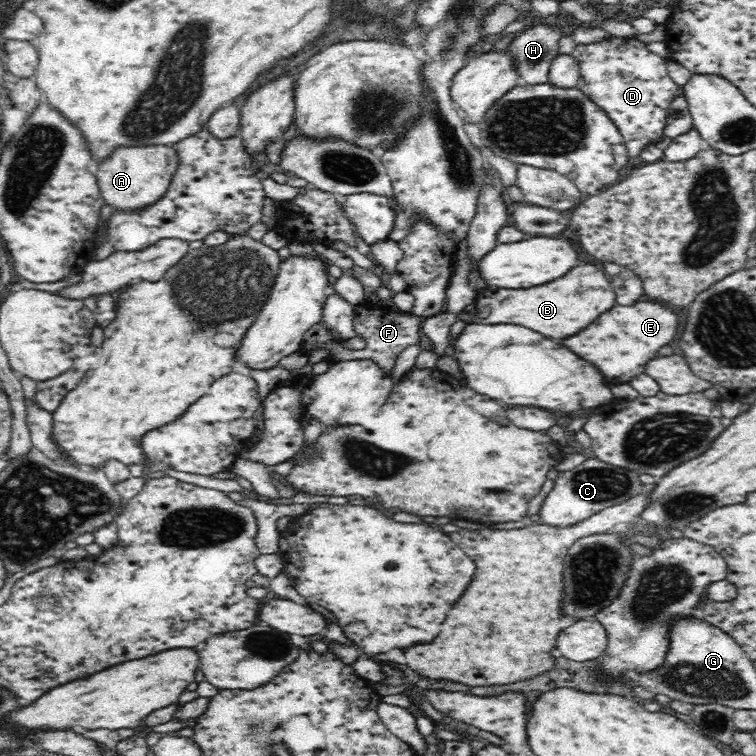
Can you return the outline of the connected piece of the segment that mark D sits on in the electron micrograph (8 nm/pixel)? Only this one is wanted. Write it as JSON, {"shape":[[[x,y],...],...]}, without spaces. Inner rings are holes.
{"shape":[[[610,36],[610,40],[601,40],[592,44],[579,44],[572,55],[578,59],[580,79],[577,87],[588,95],[592,101],[602,107],[616,127],[620,129],[622,138],[630,156],[636,156],[646,145],[655,144],[662,137],[662,128],[666,122],[668,105],[678,94],[678,87],[666,70],[667,58],[650,52],[645,43],[634,40],[622,40],[620,37]]]}

